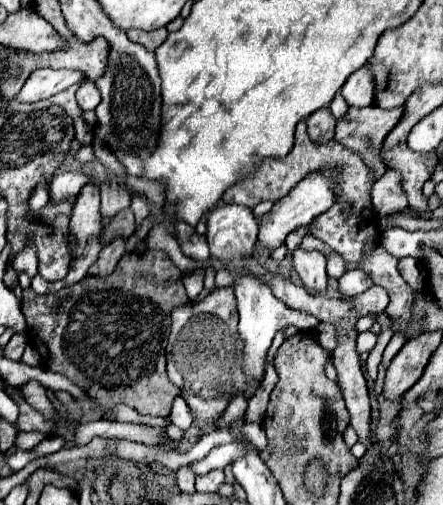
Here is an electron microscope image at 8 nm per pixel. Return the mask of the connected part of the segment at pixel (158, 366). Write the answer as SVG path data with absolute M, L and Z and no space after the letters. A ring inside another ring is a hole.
M146 250L142 254L138 252L124 254L116 270L106 278L86 276L82 278L82 282L74 284L72 288L60 290L58 294L38 296L32 288L28 288L22 292L22 312L28 324L30 344L40 352L44 368L64 374L70 382L74 382L88 396L92 396L104 408L106 414L112 412L110 408L126 404L142 416L168 418L174 398L180 396L180 390L174 384L170 384L166 376L166 354L164 354L170 332L172 296L174 308L190 302L178 278L180 270L172 264L166 252ZM58 302L60 310L52 312L52 308Z

